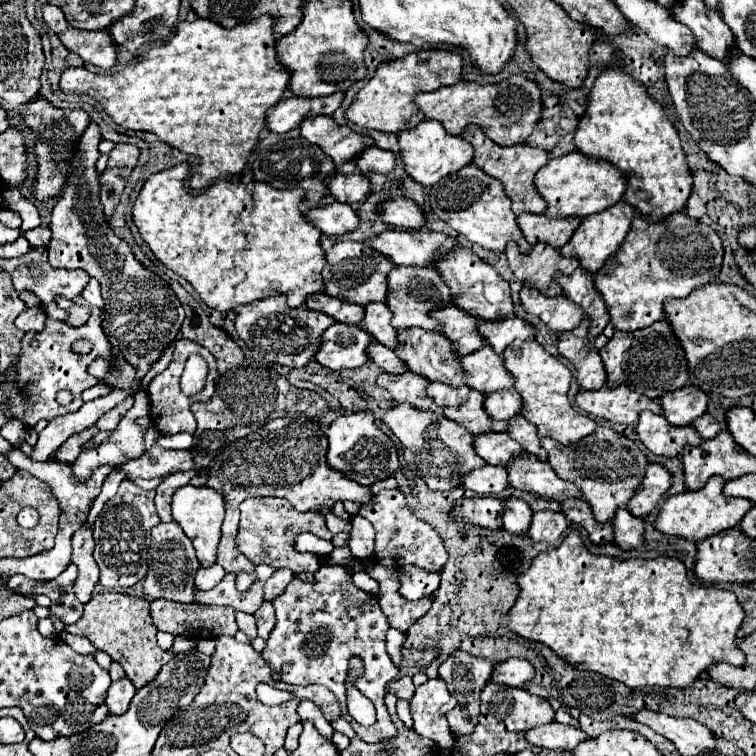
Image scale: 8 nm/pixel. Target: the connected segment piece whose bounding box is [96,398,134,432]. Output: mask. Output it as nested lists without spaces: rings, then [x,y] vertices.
[[[126,398],[122,404],[118,404],[116,408],[108,410],[108,412],[96,422],[96,428],[98,428],[98,430],[104,430],[104,432],[112,432],[112,430],[118,426],[118,422],[122,420],[122,416],[132,408],[132,404],[134,404],[134,398]]]

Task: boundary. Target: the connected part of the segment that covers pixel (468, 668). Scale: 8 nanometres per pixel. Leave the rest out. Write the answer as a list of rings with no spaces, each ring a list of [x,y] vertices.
[[[456,650],[440,668],[438,668],[438,676],[446,682],[450,694],[458,700],[456,708],[452,708],[448,712],[448,722],[450,722],[450,730],[454,736],[460,734],[472,734],[472,730],[476,728],[478,722],[478,714],[480,714],[480,692],[486,686],[488,678],[492,676],[492,668],[494,664],[490,660],[484,658],[474,658],[464,650]]]

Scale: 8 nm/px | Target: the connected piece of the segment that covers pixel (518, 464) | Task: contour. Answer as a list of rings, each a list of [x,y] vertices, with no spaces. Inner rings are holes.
[[[526,450],[512,458],[512,462],[506,464],[506,470],[510,486],[518,490],[532,492],[556,502],[562,502],[566,498],[582,498],[580,490],[572,482],[558,478],[548,462],[532,458],[532,454],[528,454]]]

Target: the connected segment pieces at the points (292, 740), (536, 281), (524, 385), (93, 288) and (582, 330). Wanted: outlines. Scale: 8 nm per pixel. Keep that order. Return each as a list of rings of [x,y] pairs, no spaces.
[[[302,722],[294,724],[288,728],[288,736],[286,736],[286,744],[284,744],[284,750],[288,752],[294,752],[298,748],[298,738],[300,738],[300,732],[302,732]]]
[[[508,242],[504,254],[514,276],[540,290],[544,296],[560,296],[560,286],[552,280],[556,272],[572,274],[578,268],[576,258],[564,258],[548,244],[536,244],[528,254],[520,254],[516,242]]]
[[[528,338],[524,342],[522,340],[512,342],[512,346],[504,350],[502,358],[504,358],[504,368],[514,378],[514,388],[522,396],[520,414],[530,424],[536,426],[540,438],[550,436],[560,444],[570,444],[578,442],[580,438],[592,434],[598,428],[598,424],[592,418],[576,412],[568,402],[568,384],[572,380],[570,370],[564,364],[560,364],[556,358],[552,358],[534,338]]]
[[[90,278],[90,280],[88,280],[88,286],[82,290],[82,296],[84,296],[84,300],[90,302],[92,306],[98,306],[98,308],[104,306],[104,300],[102,300],[102,296],[100,296],[100,284],[98,284],[96,278]]]
[[[584,318],[578,328],[562,332],[558,336],[558,354],[576,368],[576,380],[584,390],[600,390],[606,384],[606,370],[600,354],[590,348],[588,326],[590,322]]]

